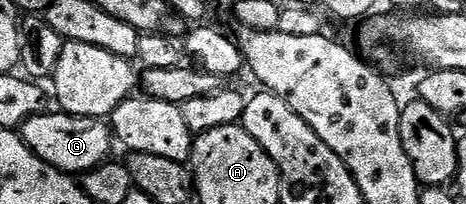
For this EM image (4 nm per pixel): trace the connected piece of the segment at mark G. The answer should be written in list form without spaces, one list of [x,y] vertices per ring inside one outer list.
[[[65,113],[46,114],[34,115],[20,128],[22,140],[32,149],[32,153],[36,153],[36,157],[71,177],[81,176],[111,158],[110,150],[116,147],[116,140],[109,122]]]

